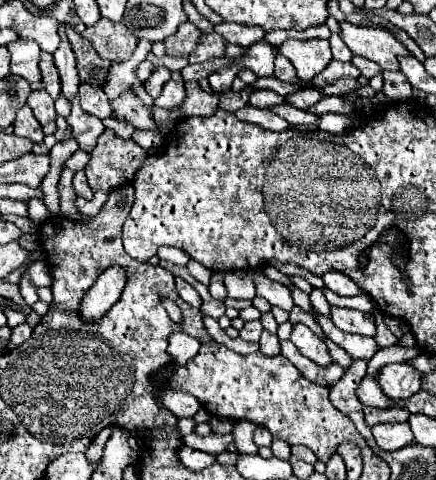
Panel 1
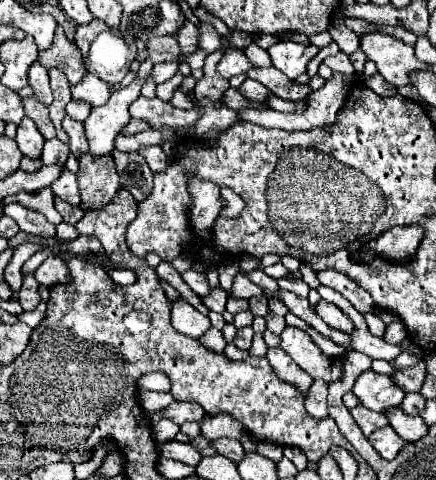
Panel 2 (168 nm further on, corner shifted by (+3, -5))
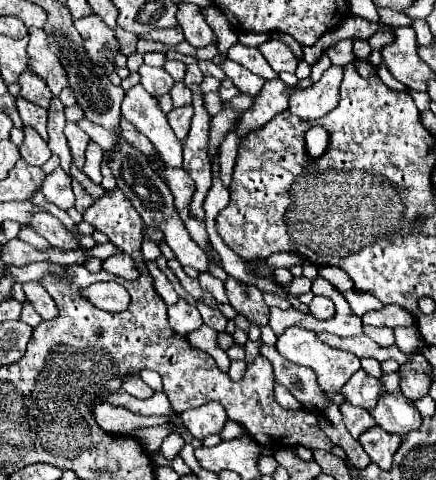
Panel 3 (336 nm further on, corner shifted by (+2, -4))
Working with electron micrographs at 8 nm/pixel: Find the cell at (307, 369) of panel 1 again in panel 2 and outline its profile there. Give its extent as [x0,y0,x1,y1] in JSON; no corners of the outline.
[304,380,328,418]

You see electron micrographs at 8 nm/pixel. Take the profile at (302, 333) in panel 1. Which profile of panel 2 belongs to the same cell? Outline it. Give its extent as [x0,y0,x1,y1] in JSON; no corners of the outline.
[280,326,342,384]

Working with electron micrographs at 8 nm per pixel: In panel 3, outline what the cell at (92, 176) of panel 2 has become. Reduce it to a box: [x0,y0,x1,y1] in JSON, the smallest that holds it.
[73,181,95,213]

